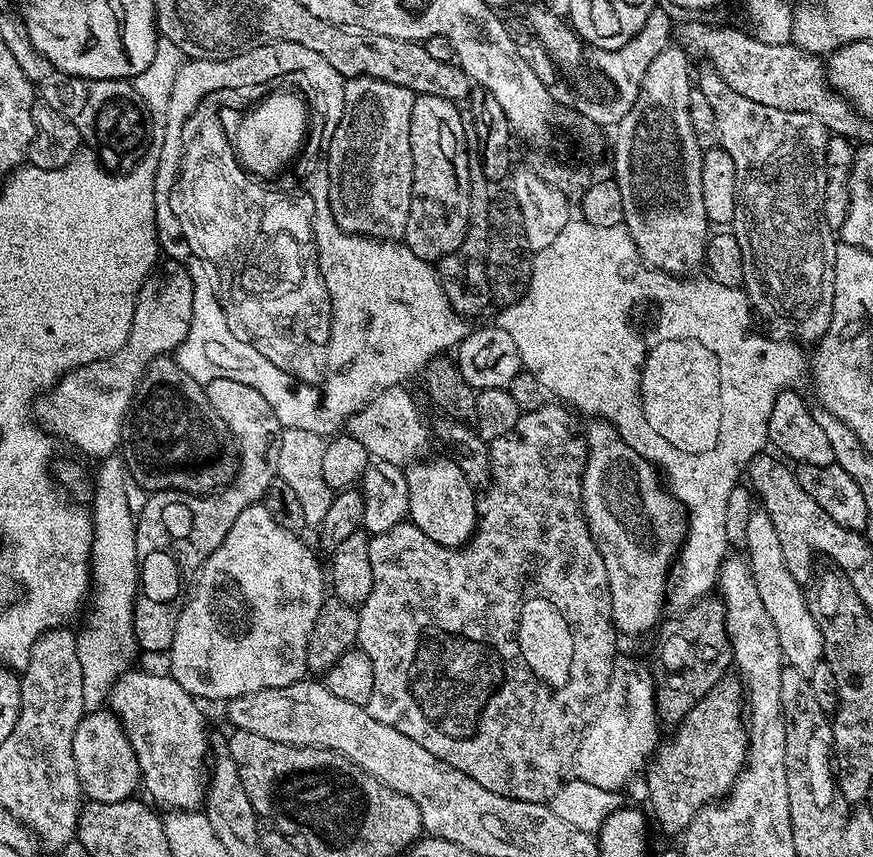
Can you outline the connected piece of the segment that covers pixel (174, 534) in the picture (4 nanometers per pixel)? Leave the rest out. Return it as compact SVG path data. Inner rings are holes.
M214 378L206 385L204 393L212 410L226 422L229 433L236 442L238 464L234 486L219 489L215 494L193 494L166 490L151 493L140 515L136 518L136 545L140 563L140 591L136 594L134 634L139 651L167 653L172 646L174 630L184 608L185 597L176 596L180 584L176 580L160 580L160 552L165 552L184 572L195 574L222 546L222 538L230 534L234 518L252 504L263 501L268 488L278 479L278 450L282 431L270 402L234 378Z

